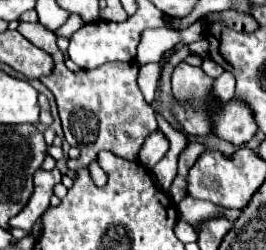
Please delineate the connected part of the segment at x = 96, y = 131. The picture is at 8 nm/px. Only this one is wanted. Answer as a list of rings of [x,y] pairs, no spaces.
[[[20,23],[18,31],[32,41],[36,47],[42,47],[44,51],[52,53],[54,59],[54,71],[48,77],[42,77],[40,81],[54,93],[64,137],[70,145],[80,149],[78,159],[70,159],[68,167],[78,171],[86,169],[92,161],[96,161],[98,151],[108,149],[114,155],[120,155],[124,159],[138,159],[138,151],[144,143],[144,139],[158,129],[154,109],[144,101],[138,85],[136,85],[136,73],[138,65],[132,63],[104,63],[102,67],[96,67],[92,71],[72,73],[64,65],[64,57],[56,55],[56,45],[50,43],[50,31],[40,23]]]

